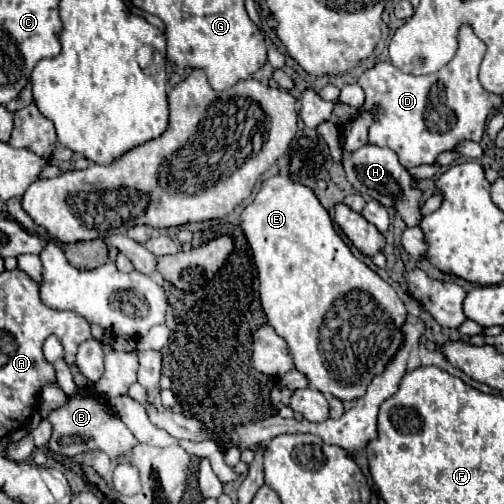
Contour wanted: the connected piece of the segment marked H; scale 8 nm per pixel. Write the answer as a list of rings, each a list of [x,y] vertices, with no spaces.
[[[364,144],[362,148],[358,148],[354,152],[342,152],[342,166],[344,166],[348,182],[352,184],[352,188],[356,192],[378,200],[386,208],[392,206],[404,218],[406,226],[420,224],[420,218],[422,218],[420,208],[418,208],[420,190],[416,190],[408,170],[398,162],[396,152],[392,152],[390,148],[374,146],[374,144]]]

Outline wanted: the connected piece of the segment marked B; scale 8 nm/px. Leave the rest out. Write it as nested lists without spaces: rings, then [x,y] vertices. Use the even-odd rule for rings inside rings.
[[[76,388],[76,392],[68,396],[62,406],[50,410],[46,420],[52,424],[52,436],[48,440],[48,448],[62,456],[78,456],[92,450],[100,450],[108,454],[110,460],[118,460],[130,456],[132,448],[138,444],[128,426],[110,410],[106,398],[102,398],[96,392]]]

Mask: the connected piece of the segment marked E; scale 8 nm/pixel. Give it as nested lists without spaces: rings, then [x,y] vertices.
[[[272,176],[262,184],[254,202],[242,212],[240,226],[248,238],[258,270],[262,310],[268,316],[268,324],[286,340],[296,370],[308,378],[314,390],[332,394],[342,402],[364,396],[372,378],[384,372],[404,344],[402,326],[406,324],[408,312],[396,290],[352,256],[312,190],[286,176]]]

